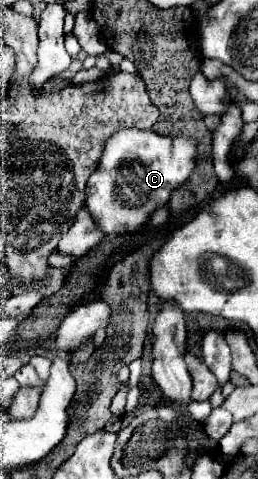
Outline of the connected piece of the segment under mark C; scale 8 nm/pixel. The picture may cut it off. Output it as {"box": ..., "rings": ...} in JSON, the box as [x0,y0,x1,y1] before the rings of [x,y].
{"box":[85,130,197,236],"rings":[[[117,130],[103,150],[99,168],[89,176],[85,206],[105,236],[121,236],[141,230],[149,216],[165,206],[171,194],[183,186],[197,166],[197,140],[189,136],[159,136],[151,130]]]}

